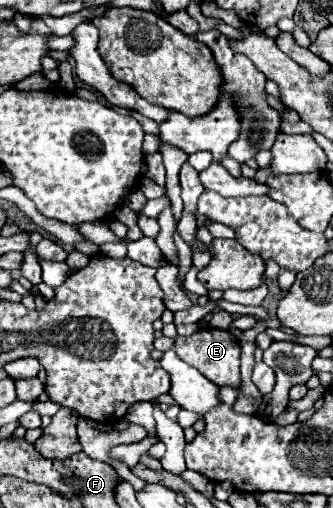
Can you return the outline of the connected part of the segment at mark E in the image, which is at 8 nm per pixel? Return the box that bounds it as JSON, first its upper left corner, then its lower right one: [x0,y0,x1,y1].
[174,327,242,387]

